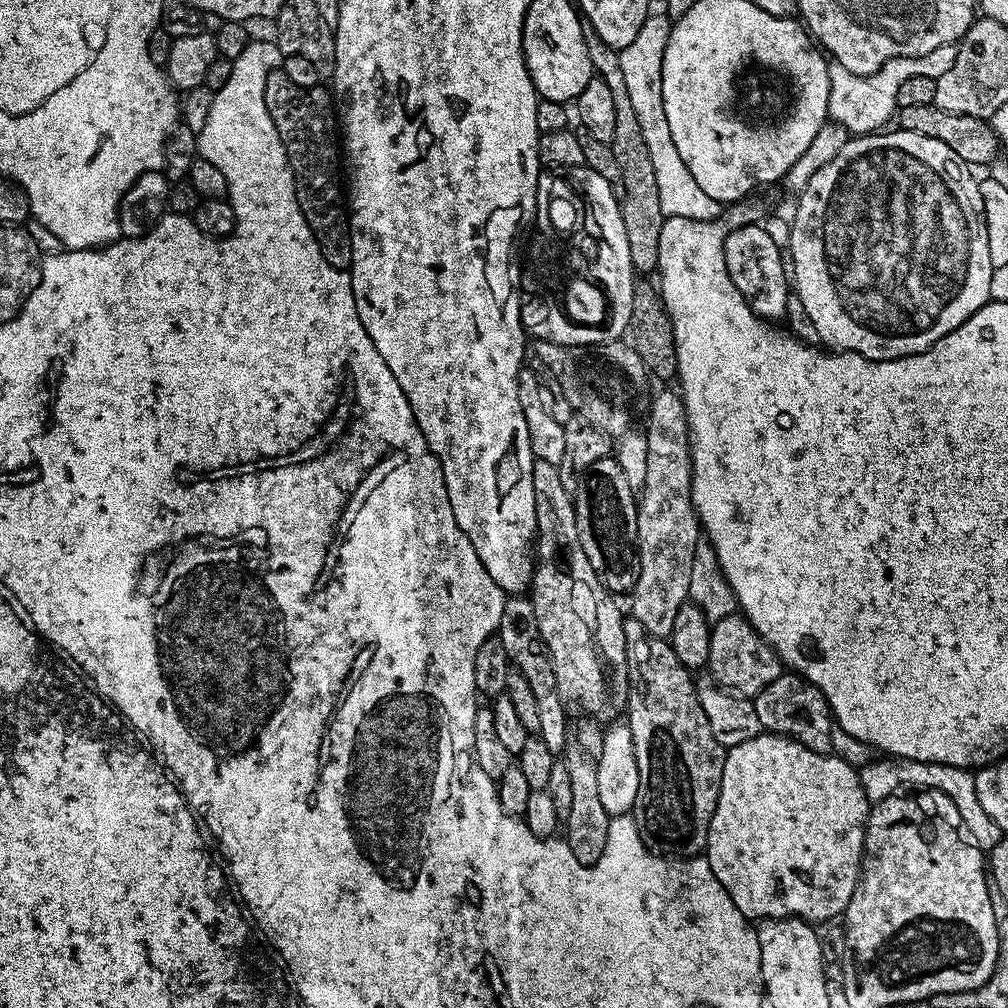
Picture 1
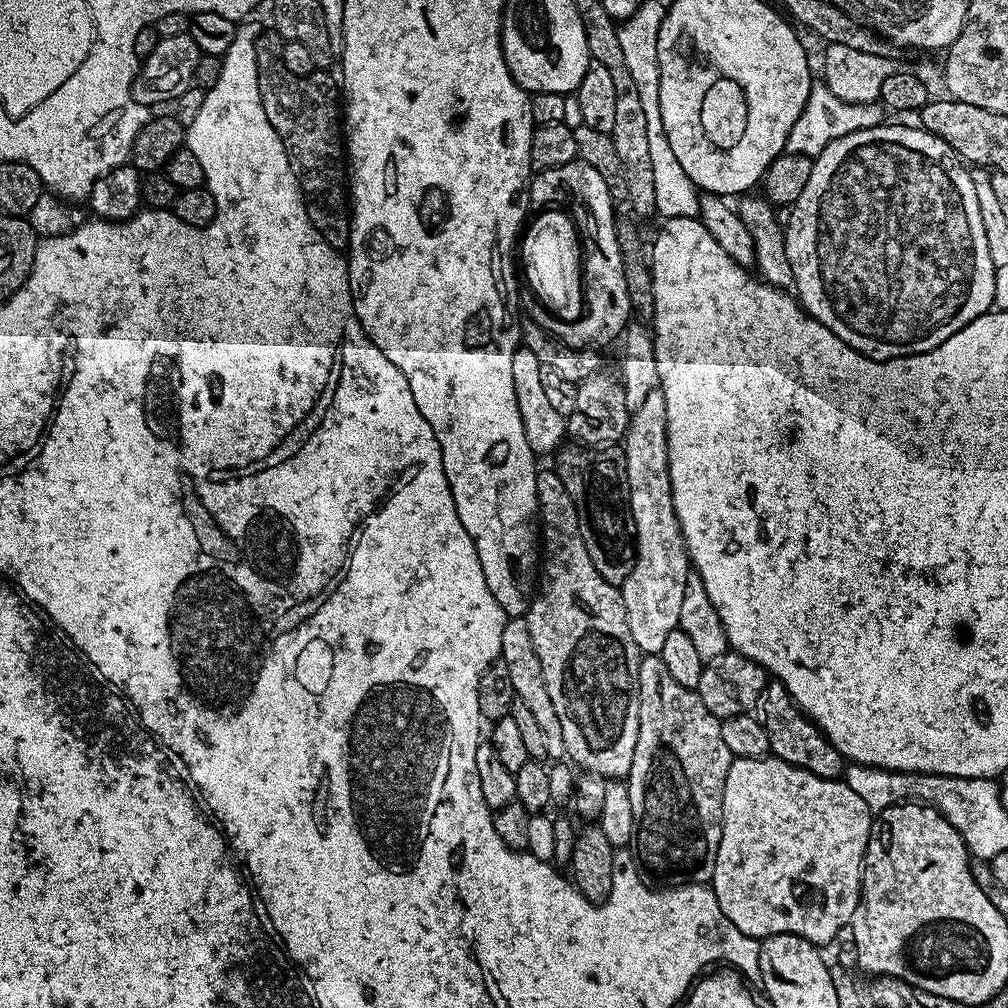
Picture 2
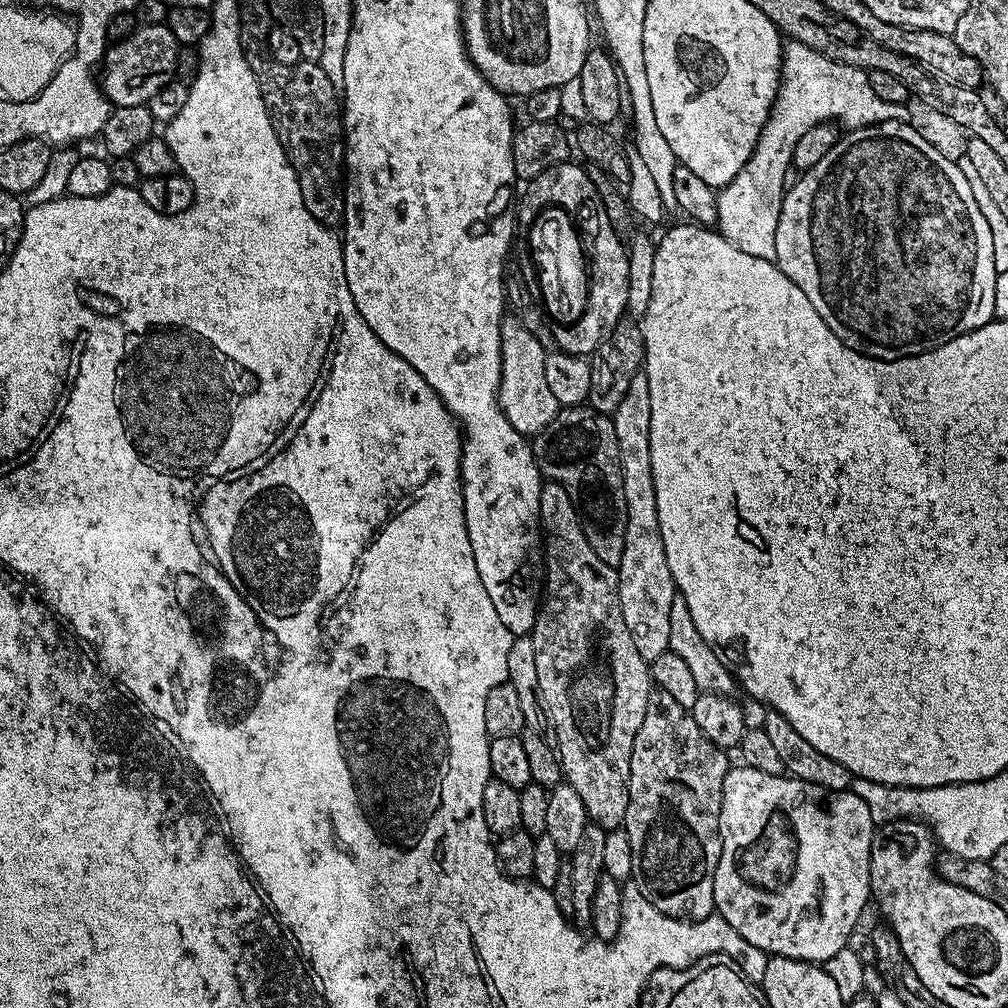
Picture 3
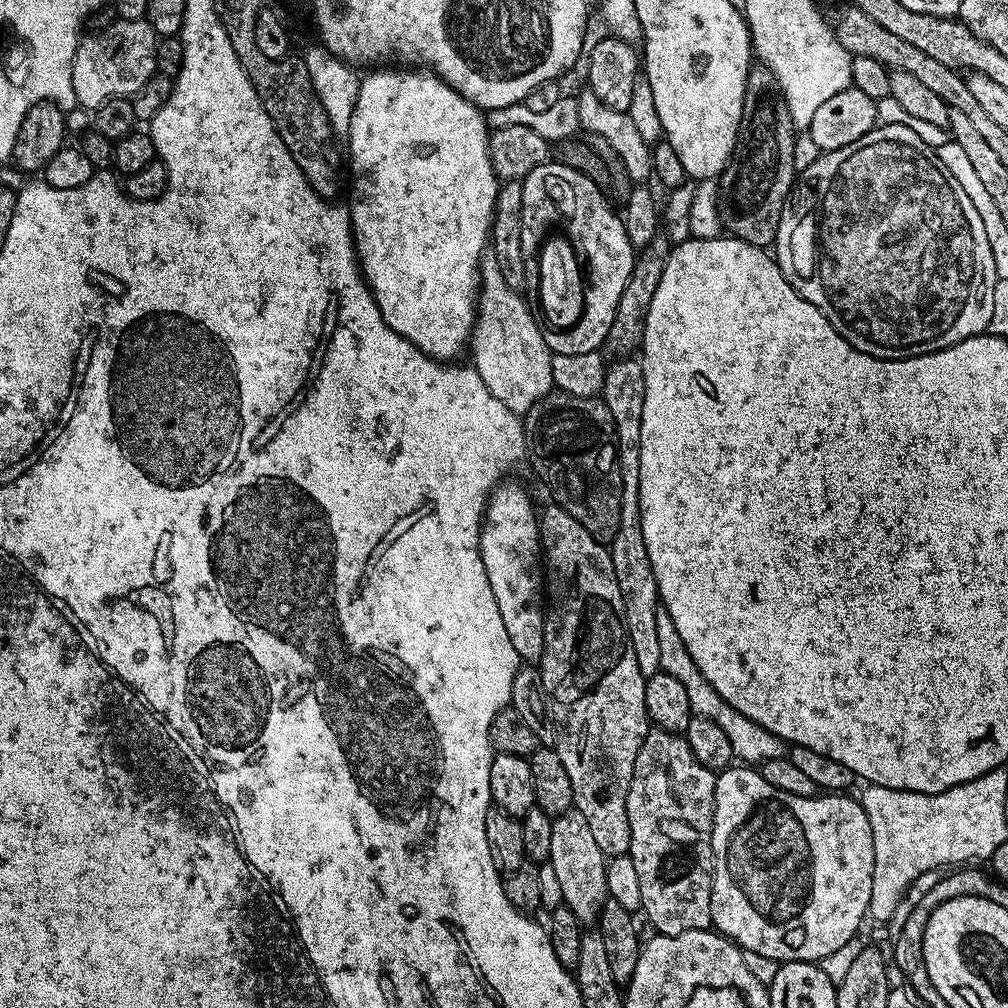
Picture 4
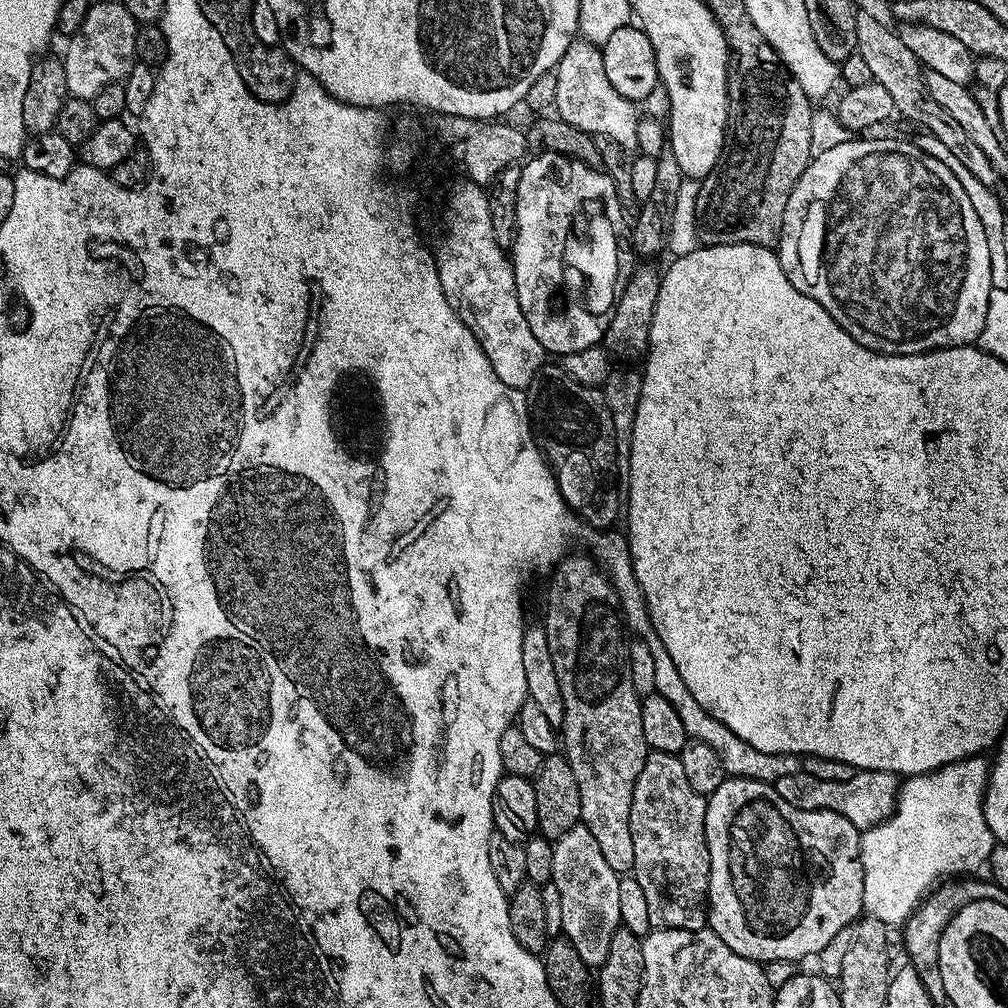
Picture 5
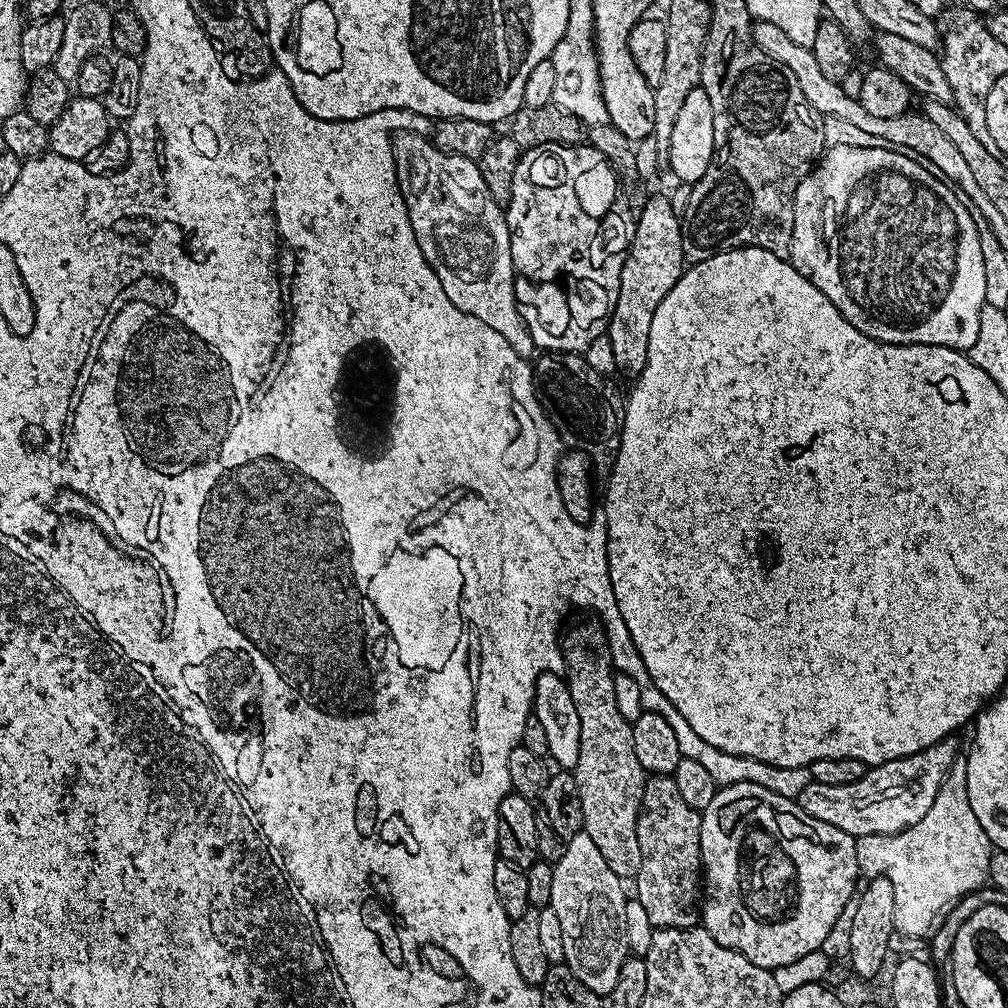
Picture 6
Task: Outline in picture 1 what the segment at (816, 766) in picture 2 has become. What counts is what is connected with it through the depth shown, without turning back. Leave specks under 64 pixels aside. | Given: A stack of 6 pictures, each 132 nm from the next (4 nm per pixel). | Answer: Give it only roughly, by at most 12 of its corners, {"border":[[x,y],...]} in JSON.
{"border":[[791,670],[752,700],[763,731],[832,752],[832,711]]}

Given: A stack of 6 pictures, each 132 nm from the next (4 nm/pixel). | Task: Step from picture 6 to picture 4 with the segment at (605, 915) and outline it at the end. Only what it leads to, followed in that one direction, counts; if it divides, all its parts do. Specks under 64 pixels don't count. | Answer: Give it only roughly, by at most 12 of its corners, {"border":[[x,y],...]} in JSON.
{"border":[[580,812],[553,819],[563,907],[595,921],[609,899],[604,852]]}

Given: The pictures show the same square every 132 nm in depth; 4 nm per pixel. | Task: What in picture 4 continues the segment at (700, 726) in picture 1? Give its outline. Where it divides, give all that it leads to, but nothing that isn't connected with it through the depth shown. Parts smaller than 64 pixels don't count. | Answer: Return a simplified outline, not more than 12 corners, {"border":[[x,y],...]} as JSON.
{"border":[[653,727],[626,798],[643,915],[712,925],[717,773]]}

